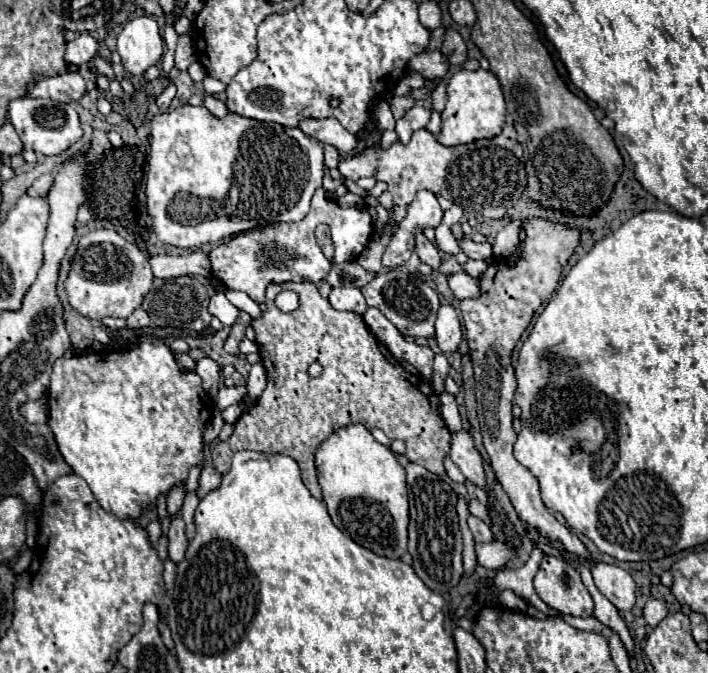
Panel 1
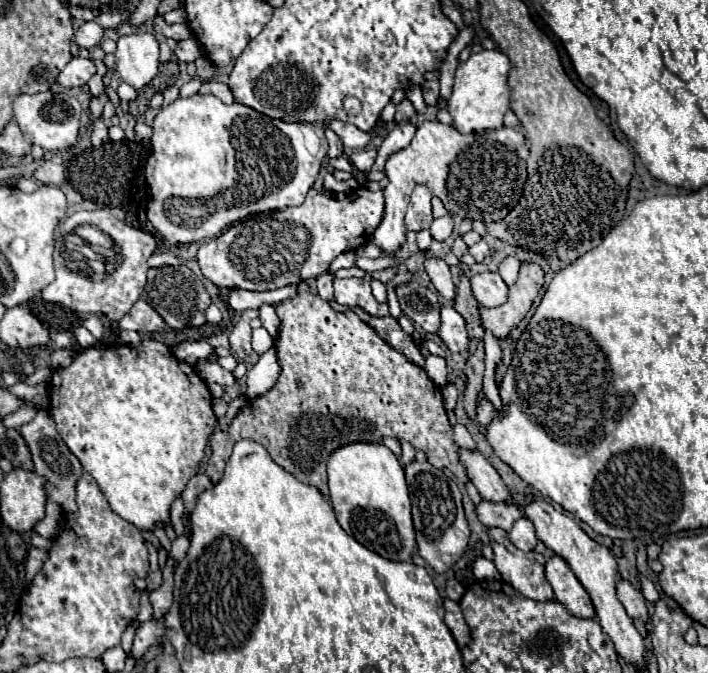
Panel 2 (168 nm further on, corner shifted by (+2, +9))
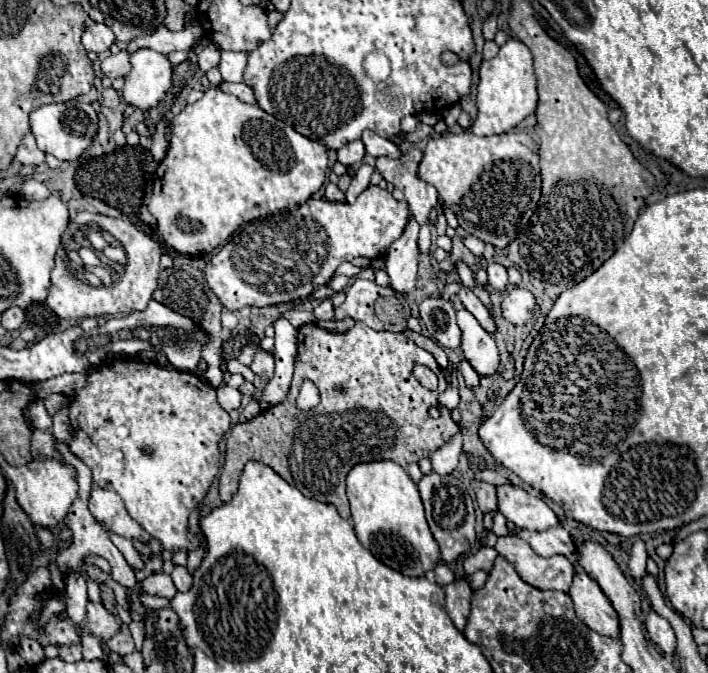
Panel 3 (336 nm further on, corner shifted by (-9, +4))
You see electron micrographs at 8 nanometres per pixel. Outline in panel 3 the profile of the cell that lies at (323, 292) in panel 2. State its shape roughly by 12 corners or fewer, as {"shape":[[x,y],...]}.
{"shape":[[330,298],[322,300],[312,310],[316,320],[332,320],[334,304]]}

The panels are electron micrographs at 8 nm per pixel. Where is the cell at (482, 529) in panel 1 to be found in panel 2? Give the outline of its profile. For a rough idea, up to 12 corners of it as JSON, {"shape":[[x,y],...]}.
{"shape":[[489,529],[493,563],[521,595],[551,601],[545,557]]}

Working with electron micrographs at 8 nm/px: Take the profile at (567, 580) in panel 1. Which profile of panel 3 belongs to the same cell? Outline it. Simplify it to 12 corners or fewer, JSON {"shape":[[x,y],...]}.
{"shape":[[584,572],[568,590],[576,616],[594,632],[618,638],[618,616]]}

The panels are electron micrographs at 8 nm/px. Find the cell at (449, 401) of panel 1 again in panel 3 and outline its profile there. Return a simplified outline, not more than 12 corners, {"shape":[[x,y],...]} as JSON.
{"shape":[[488,468],[478,472],[476,478],[488,484],[504,484],[498,472],[490,472]]}

